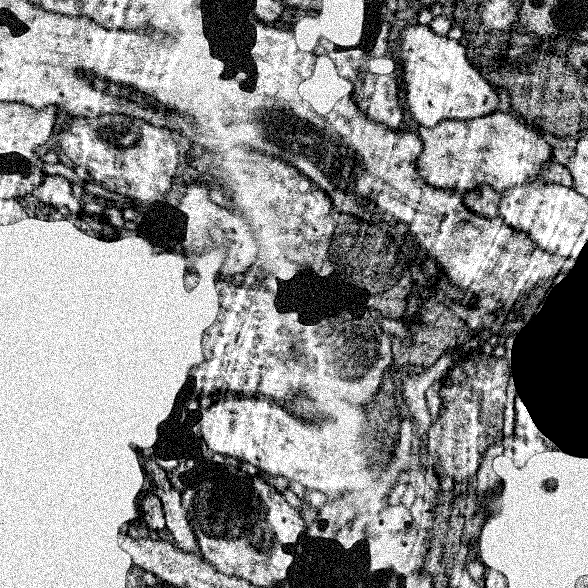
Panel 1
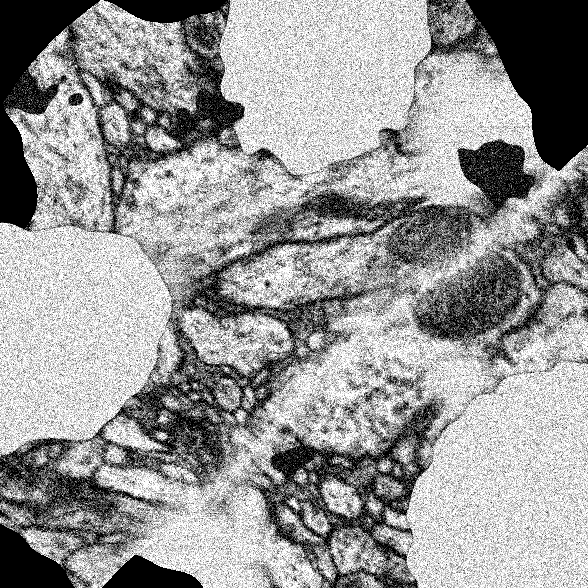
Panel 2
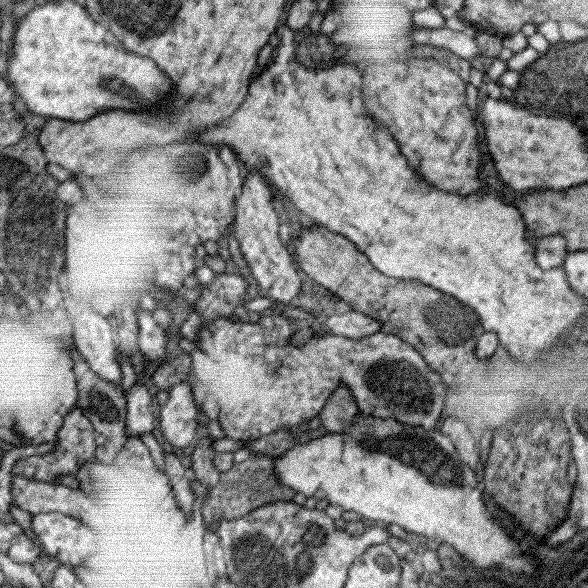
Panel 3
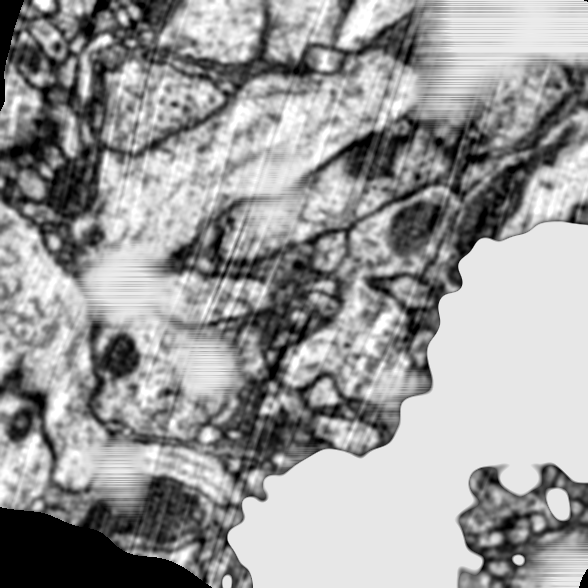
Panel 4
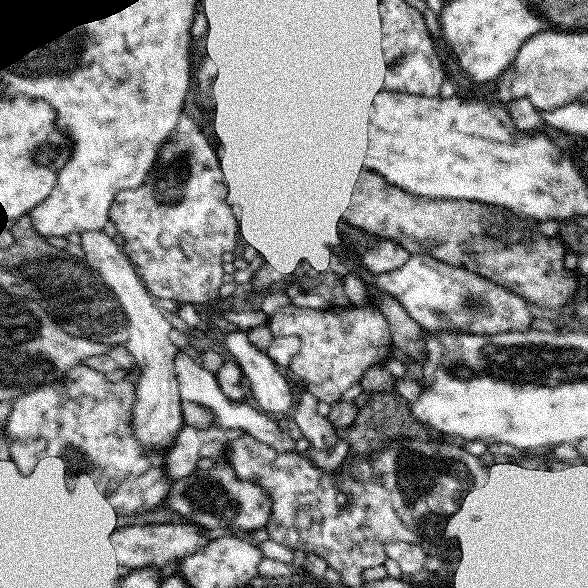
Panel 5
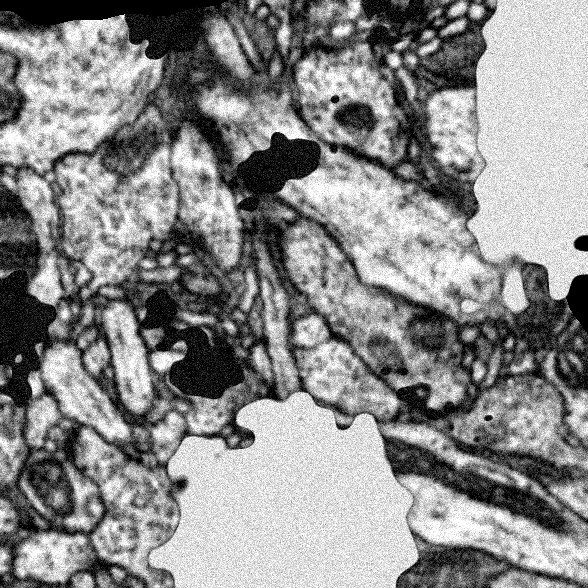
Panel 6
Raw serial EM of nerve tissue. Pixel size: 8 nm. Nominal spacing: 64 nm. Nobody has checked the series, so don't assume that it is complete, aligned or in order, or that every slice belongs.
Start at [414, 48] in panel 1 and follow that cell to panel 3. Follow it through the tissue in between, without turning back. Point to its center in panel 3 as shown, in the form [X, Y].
[536, 153]

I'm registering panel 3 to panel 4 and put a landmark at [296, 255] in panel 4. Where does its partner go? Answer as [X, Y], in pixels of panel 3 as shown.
[338, 304]

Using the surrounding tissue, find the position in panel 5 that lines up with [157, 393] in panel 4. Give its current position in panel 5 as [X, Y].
[169, 244]

